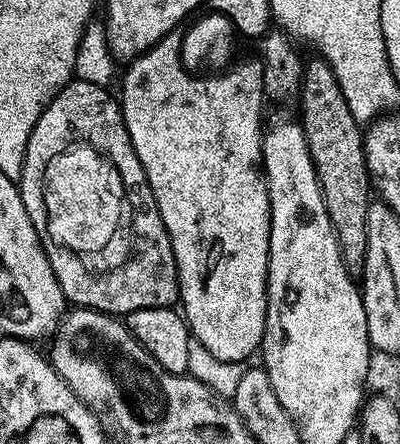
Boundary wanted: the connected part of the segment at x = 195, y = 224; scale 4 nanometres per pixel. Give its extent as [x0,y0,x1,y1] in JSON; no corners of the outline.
[120,31,270,363]

